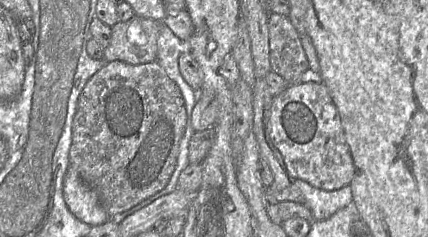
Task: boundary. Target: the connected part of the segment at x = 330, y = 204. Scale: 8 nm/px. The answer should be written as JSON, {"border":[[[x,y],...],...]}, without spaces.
{"border":[[[296,179],[295,185],[301,191],[304,205],[310,209],[315,221],[326,220],[338,210],[353,204],[349,185],[331,191],[317,188],[302,179]]]}

